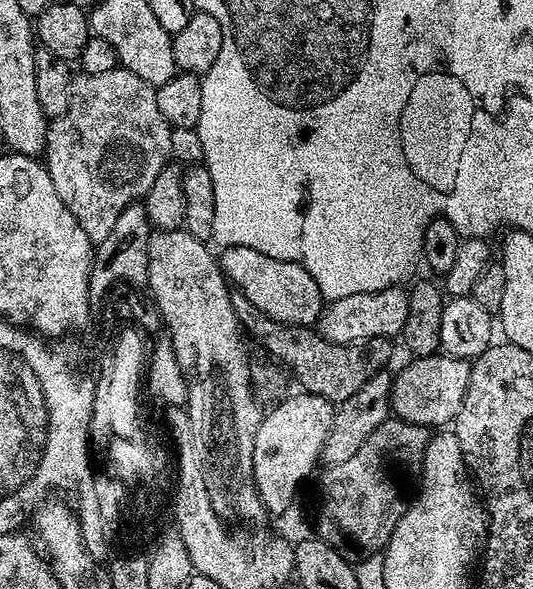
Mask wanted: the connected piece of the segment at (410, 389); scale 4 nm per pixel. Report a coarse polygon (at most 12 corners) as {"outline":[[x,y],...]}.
{"outline":[[410,359],[390,383],[393,416],[449,426],[470,361]]}

